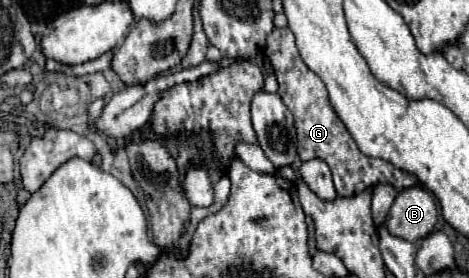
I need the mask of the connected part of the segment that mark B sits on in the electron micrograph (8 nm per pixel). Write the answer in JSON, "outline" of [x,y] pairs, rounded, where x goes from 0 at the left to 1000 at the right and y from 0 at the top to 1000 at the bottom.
{"outline":[[[870,673],[849,694],[819,817],[874,874],[921,838],[934,788],[925,701],[904,673]]]}

